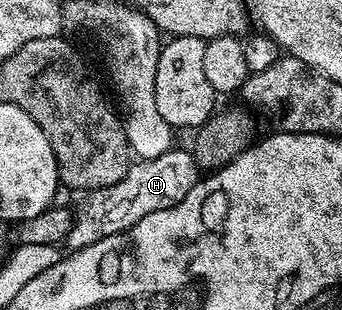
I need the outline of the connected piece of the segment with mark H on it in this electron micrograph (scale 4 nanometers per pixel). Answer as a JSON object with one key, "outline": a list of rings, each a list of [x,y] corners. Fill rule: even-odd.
{"outline":[[[172,148],[159,158],[132,163],[119,182],[88,193],[74,209],[72,227],[65,239],[66,247],[70,251],[83,249],[105,237],[123,233],[148,214],[171,209],[185,198],[198,179],[199,167],[188,149]]]}

